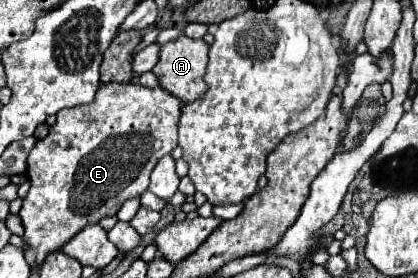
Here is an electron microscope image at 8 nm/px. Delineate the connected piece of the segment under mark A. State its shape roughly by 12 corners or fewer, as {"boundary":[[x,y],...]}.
{"boundary":[[182,35],[160,47],[154,65],[162,89],[190,103],[202,79],[208,45]]}

